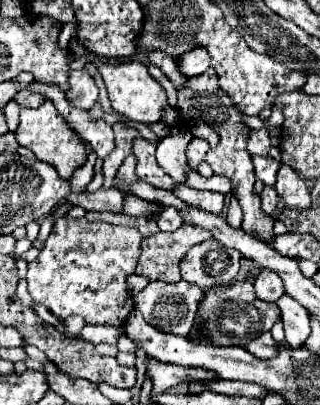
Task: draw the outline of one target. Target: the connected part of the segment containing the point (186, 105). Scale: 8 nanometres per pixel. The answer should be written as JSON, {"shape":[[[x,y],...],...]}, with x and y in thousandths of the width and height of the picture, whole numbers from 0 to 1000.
{"shape":[[[653,168],[641,183],[609,188],[609,193],[584,193],[584,217],[559,222],[559,281],[578,301],[597,301],[603,286],[628,286],[678,331],[684,331],[684,356],[672,365],[659,365],[641,385],[641,400],[666,415],[672,430],[703,435],[722,444],[728,459],[728,479],[747,494],[747,509],[759,519],[759,568],[784,573],[784,583],[816,588],[822,598],[847,602],[847,588],[859,588],[853,578],[853,553],[859,543],[834,528],[822,528],[816,519],[816,494],[809,484],[791,474],[791,454],[797,454],[797,425],[791,425],[791,400],[784,400],[784,380],[772,375],[772,336],[778,336],[778,316],[759,306],[759,281],[747,281],[747,272],[722,257],[722,242],[703,237],[697,222],[684,222],[678,212],[678,188],[666,178],[666,168]]]}

